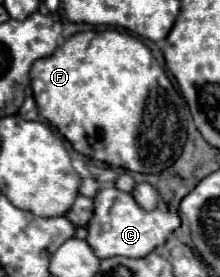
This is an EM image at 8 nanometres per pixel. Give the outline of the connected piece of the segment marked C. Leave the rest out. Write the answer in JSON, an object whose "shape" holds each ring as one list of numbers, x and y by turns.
{"shape":[[103,186,93,196,93,216,87,224,87,244,99,258,127,256,141,258,153,252,157,246,165,244,171,232,181,224,179,214,171,212,167,206,145,212,137,206,131,194,117,190,115,186]]}

